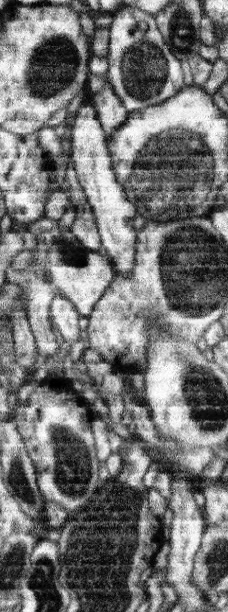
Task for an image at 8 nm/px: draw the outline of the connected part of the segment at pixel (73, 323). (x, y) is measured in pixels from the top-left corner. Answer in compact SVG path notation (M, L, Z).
M58 292L53 302L53 320L70 344L82 340L82 316L77 304Z

